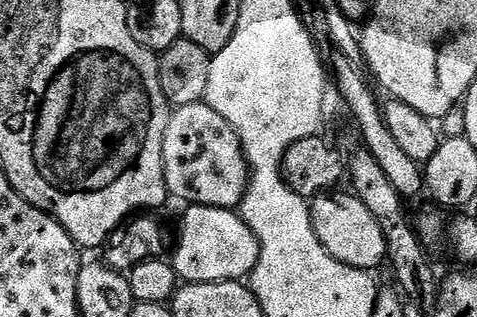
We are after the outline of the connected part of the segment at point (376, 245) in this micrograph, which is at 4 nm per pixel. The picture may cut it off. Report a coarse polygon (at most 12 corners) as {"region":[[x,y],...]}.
{"region":[[321,193],[310,219],[336,260],[387,261],[376,216],[353,193]]}

